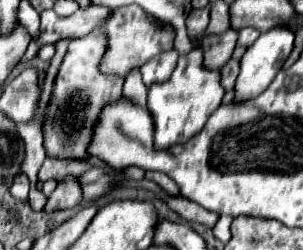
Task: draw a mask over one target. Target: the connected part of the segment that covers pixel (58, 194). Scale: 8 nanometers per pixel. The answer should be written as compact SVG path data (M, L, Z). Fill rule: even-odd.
M67 176L65 180L61 180L55 188L55 192L47 198L45 204L45 212L57 212L57 210L69 210L75 208L77 204L81 204L81 184L79 180L73 176Z

